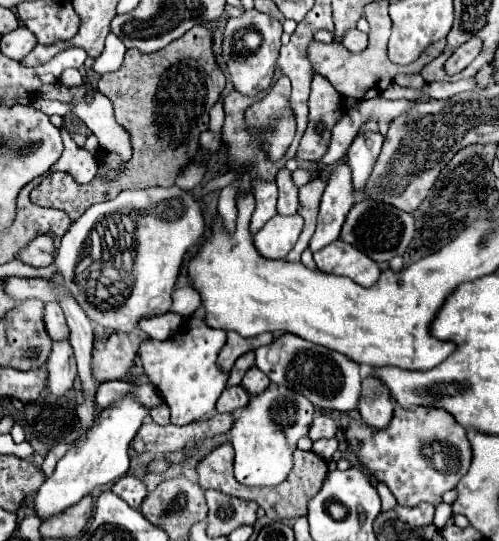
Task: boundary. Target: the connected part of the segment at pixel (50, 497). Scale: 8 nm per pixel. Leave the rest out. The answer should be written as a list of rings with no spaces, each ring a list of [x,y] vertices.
[[[130,396],[114,402],[106,410],[100,410],[94,426],[88,432],[88,438],[82,442],[76,442],[74,448],[70,448],[66,452],[66,456],[60,458],[54,474],[50,478],[46,478],[46,482],[36,492],[36,496],[34,496],[36,516],[40,516],[42,520],[48,520],[48,518],[64,512],[66,508],[74,506],[76,502],[80,502],[98,484],[106,484],[106,482],[114,482],[114,480],[122,478],[130,466],[128,444],[136,436],[146,414],[148,414],[148,408],[144,408],[140,402],[132,400]]]

